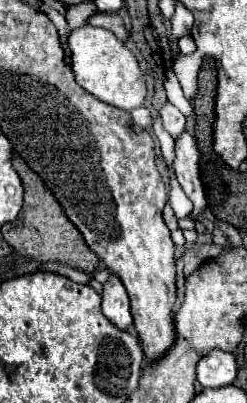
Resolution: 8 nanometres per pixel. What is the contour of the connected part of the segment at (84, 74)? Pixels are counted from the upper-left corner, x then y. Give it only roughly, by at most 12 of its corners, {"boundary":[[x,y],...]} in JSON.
{"boundary":[[70,33],[80,87],[124,111],[146,99],[136,57],[114,33]]}

